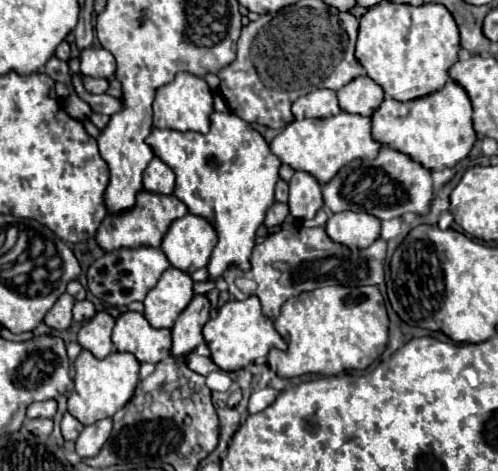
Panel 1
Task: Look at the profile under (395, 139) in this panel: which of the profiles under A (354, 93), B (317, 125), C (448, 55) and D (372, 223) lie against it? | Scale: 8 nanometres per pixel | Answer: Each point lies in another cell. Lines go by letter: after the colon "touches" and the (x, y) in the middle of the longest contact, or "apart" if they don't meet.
A: touches (378, 106)
B: touches (371, 133)
C: touches (418, 96)
D: apart

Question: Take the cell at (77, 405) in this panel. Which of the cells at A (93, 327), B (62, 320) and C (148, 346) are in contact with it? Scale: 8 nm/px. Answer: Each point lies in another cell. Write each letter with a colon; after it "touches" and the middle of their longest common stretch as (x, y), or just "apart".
A: touches (96, 356)
B: apart
C: touches (129, 352)

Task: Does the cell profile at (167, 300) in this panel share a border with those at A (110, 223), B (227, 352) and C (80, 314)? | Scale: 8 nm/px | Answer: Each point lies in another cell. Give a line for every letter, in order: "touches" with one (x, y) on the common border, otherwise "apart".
A: apart
B: apart
C: apart

